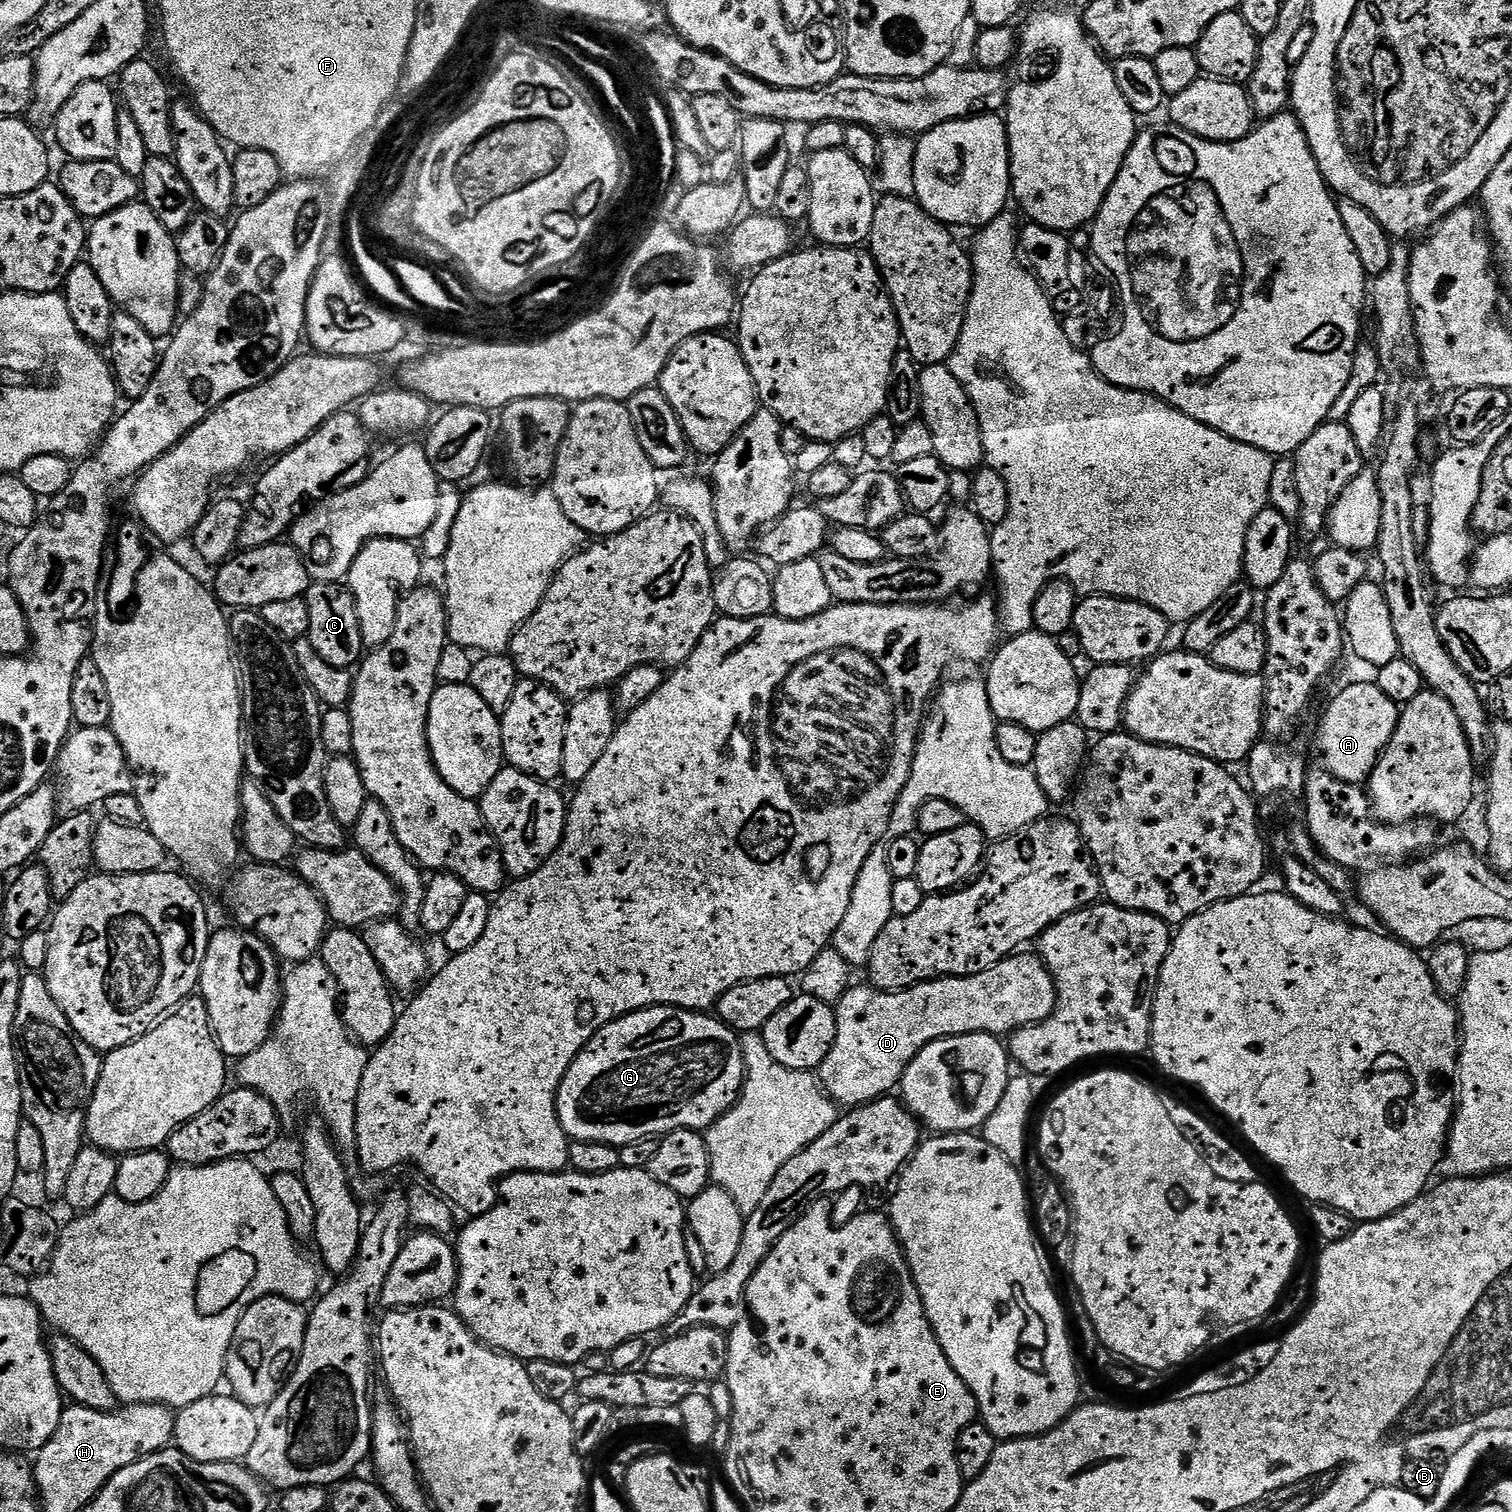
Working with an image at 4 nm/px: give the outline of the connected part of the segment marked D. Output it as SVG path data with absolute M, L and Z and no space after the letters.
M1013 954L1007 956L1002 962L998 962L993 968L982 970L973 976L950 976L939 980L927 980L925 984L916 984L913 988L906 988L903 992L881 992L871 986L865 988L849 987L847 991L839 997L840 1001L835 1001L834 1011L836 1013L836 1037L834 1038L834 1046L830 1050L830 1054L826 1054L826 1058L818 1069L818 1079L822 1085L823 1091L831 1096L840 1106L859 1106L869 1104L871 1100L879 1100L882 1096L887 1096L893 1091L892 1087L899 1085L904 1078L904 1071L910 1066L912 1059L926 1047L927 1044L933 1044L935 1040L944 1040L947 1036L965 1036L971 1032L985 1032L997 1038L1007 1037L1013 1032L1031 1029L1033 1026L1041 1024L1043 1020L1047 1020L1052 1015L1052 1011L1056 1008L1056 982L1052 978L1051 972L1044 964L1043 959L1039 955L1020 956L1024 954Z

